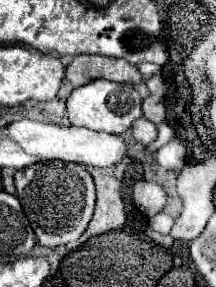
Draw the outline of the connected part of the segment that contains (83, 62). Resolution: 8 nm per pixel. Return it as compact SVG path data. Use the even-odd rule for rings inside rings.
M77 55L67 67L67 79L79 87L93 79L105 77L117 83L141 83L143 75L139 69L125 59L113 57L97 57L97 55Z

